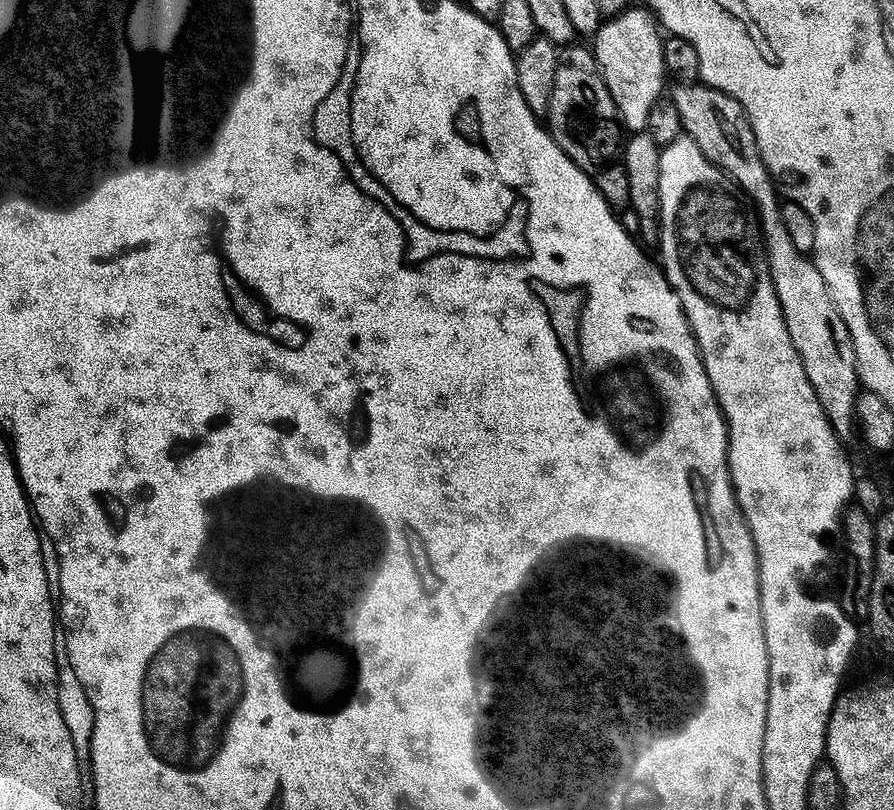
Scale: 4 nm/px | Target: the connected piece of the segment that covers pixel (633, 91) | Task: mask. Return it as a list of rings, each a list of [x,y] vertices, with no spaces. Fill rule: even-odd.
[[[643,6],[625,7],[605,19],[594,34],[594,51],[606,86],[620,111],[620,123],[629,133],[645,131],[650,106],[661,99],[666,81],[664,36],[655,16]]]

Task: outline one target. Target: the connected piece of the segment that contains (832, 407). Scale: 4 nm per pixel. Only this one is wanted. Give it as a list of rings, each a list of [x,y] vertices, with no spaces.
[[[680,82],[675,87],[670,92],[670,98],[674,106],[678,106],[684,135],[696,143],[698,150],[706,154],[711,164],[723,170],[724,175],[740,189],[754,209],[774,294],[778,298],[790,342],[794,342],[794,350],[798,350],[802,370],[806,370],[806,378],[810,378],[810,386],[814,386],[814,394],[818,394],[818,402],[832,431],[839,440],[848,442],[858,432],[856,397],[862,388],[860,374],[856,371],[852,335],[815,259],[794,246],[786,230],[786,222],[782,222],[782,200],[778,195],[778,185],[764,165],[754,130],[750,126],[750,118],[733,96],[717,88],[710,88],[703,82]]]

